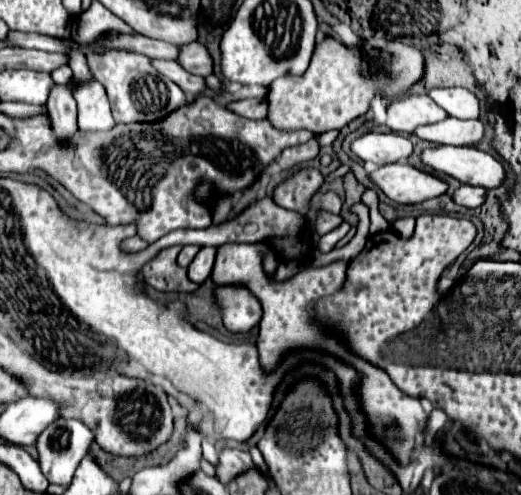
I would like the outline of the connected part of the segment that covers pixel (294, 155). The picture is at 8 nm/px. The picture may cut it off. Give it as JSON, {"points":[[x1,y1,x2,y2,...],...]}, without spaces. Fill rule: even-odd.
{"points":[[314,135,308,143,284,149,278,163,280,163,282,169,288,169,288,167,300,165,300,163,304,163,308,159,314,159,318,155,318,151,320,151,320,143,318,143,318,135]]}

